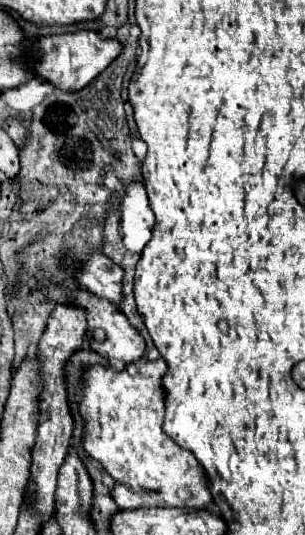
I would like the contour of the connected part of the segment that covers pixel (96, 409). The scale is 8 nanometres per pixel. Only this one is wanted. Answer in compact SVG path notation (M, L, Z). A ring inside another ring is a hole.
M140 358L128 364L122 370L106 368L106 366L92 366L84 372L84 386L80 396L80 414L86 424L84 436L84 450L98 462L102 462L104 470L116 480L112 496L120 508L192 508L192 510L206 510L214 504L210 492L210 480L204 474L204 468L194 458L190 450L180 448L174 444L170 436L164 434L164 412L166 412L166 392L162 388L162 378L168 372L168 364L164 358L156 362L148 358Z

